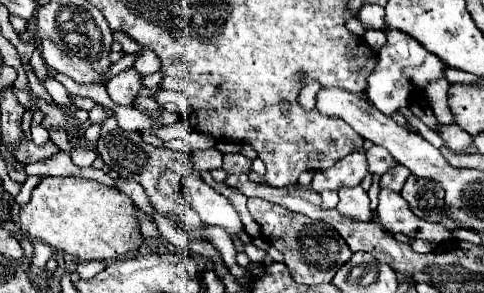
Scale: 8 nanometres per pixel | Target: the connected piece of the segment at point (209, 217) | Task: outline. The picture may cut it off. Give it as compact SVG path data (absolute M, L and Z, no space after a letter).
M198 174L184 176L182 190L186 196L190 196L190 208L198 212L204 224L222 226L230 234L238 234L242 230L242 222L232 204L214 188L210 188Z

